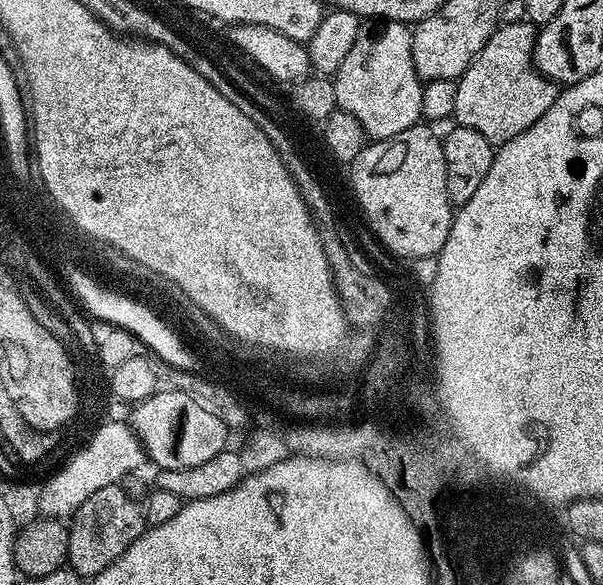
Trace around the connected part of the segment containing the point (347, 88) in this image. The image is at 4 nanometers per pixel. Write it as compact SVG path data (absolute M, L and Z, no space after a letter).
M380 21L376 30L360 29L353 48L333 75L335 105L361 124L368 139L397 136L423 118L421 92L424 83L413 68L412 27L405 22Z

